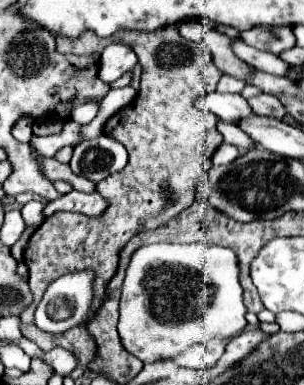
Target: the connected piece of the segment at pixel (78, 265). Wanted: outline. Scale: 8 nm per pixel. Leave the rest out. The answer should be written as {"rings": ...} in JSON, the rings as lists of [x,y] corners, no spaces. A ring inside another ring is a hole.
{"rings":[[[161,27],[159,31],[117,31],[111,37],[97,37],[93,31],[81,33],[77,39],[65,35],[57,37],[57,47],[63,53],[87,55],[101,53],[107,43],[127,43],[135,49],[139,65],[143,67],[141,89],[135,101],[119,109],[103,127],[103,133],[125,145],[129,163],[123,171],[109,175],[97,183],[99,193],[109,201],[107,211],[101,217],[83,217],[77,213],[53,213],[31,235],[31,243],[25,251],[25,263],[29,267],[29,287],[33,301],[19,315],[23,323],[33,323],[33,313],[43,297],[43,291],[59,275],[71,271],[83,271],[95,267],[99,271],[99,295],[95,297],[95,309],[101,307],[105,285],[117,271],[117,259],[123,245],[143,229],[155,229],[165,225],[171,217],[177,217],[195,201],[195,189],[201,177],[205,177],[205,163],[213,151],[223,143],[223,135],[217,131],[217,117],[197,111],[193,105],[195,95],[213,91],[221,71],[215,67],[211,55],[193,43],[183,39],[175,27]]]}

